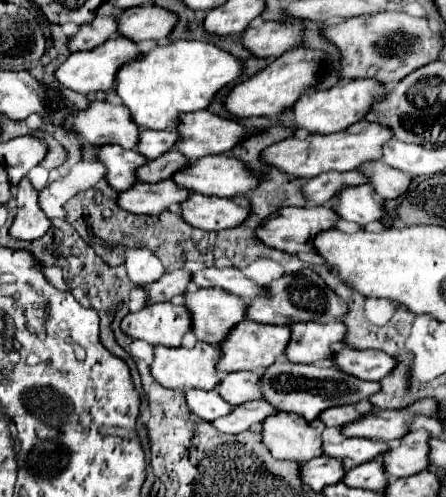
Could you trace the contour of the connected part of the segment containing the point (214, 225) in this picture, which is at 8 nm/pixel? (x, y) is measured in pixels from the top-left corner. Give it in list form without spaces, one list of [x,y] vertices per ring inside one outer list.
[[[194,193],[182,203],[182,217],[192,227],[206,231],[230,229],[250,217],[250,201],[246,201],[246,197],[222,199]]]

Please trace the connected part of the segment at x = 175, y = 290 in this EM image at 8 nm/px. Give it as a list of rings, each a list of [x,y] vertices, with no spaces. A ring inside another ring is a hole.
[[[184,269],[170,271],[170,273],[164,273],[156,283],[142,285],[142,289],[148,293],[148,301],[150,303],[172,301],[174,297],[178,297],[178,295],[188,291],[190,277],[192,277],[192,273],[184,271]]]

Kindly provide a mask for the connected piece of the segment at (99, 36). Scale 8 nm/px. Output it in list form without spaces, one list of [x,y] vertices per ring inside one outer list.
[[[96,15],[96,19],[88,25],[80,27],[80,33],[70,39],[72,51],[94,49],[108,41],[114,33],[118,33],[118,17],[114,15]]]

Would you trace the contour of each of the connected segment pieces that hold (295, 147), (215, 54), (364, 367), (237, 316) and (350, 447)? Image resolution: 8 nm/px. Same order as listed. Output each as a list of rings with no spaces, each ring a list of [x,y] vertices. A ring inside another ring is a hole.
[[[358,121],[340,133],[330,133],[330,135],[314,133],[308,137],[296,135],[296,137],[284,139],[284,141],[268,147],[262,155],[268,165],[274,165],[276,169],[280,169],[288,175],[312,179],[326,171],[352,171],[352,169],[358,169],[362,163],[382,159],[382,145],[386,141],[390,141],[392,137],[394,137],[394,133],[390,133],[390,129],[386,129],[386,125],[382,125],[382,123]]]
[[[174,41],[170,45],[158,45],[156,49],[144,53],[140,59],[126,63],[118,71],[116,85],[118,85],[118,97],[130,109],[132,119],[140,127],[148,127],[148,129],[172,129],[174,127],[176,129],[182,113],[194,113],[194,111],[208,109],[214,97],[222,91],[222,87],[236,83],[242,71],[244,71],[242,61],[230,55],[228,51],[220,49],[218,45],[212,45],[206,41]]]
[[[344,347],[334,353],[334,363],[358,379],[380,381],[398,365],[398,359],[384,351],[358,351]]]
[[[198,289],[184,295],[192,313],[194,335],[210,345],[222,343],[230,329],[246,319],[248,303],[224,289]]]
[[[358,437],[346,439],[338,445],[324,443],[324,455],[340,459],[346,465],[346,469],[354,469],[356,465],[372,461],[372,459],[384,455],[390,449],[392,449],[390,443],[378,443],[378,441],[372,441],[372,439],[358,439]]]

